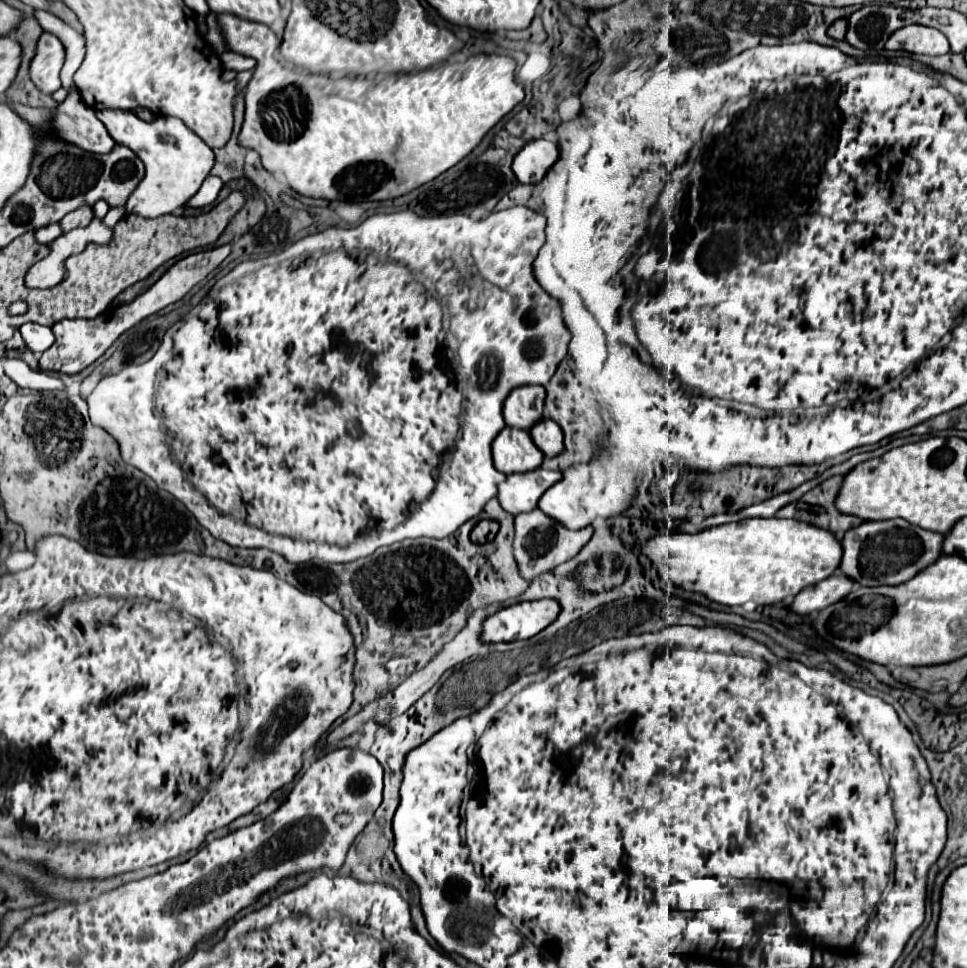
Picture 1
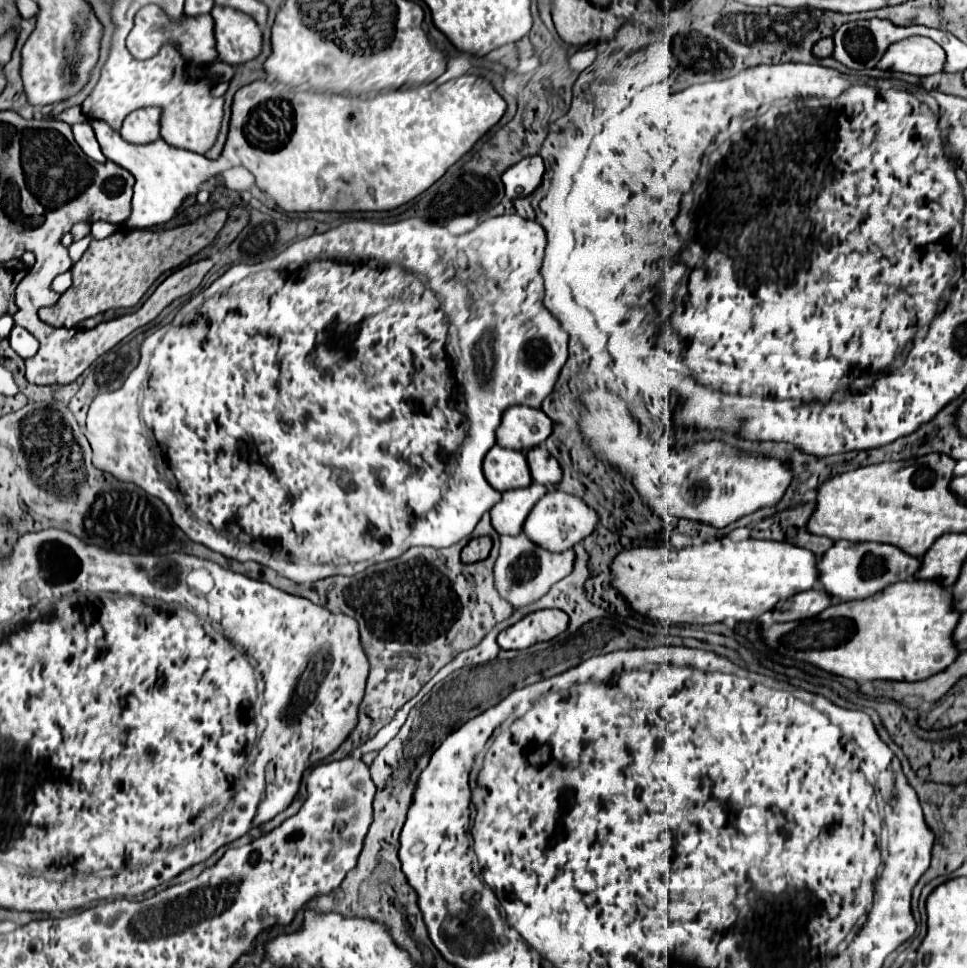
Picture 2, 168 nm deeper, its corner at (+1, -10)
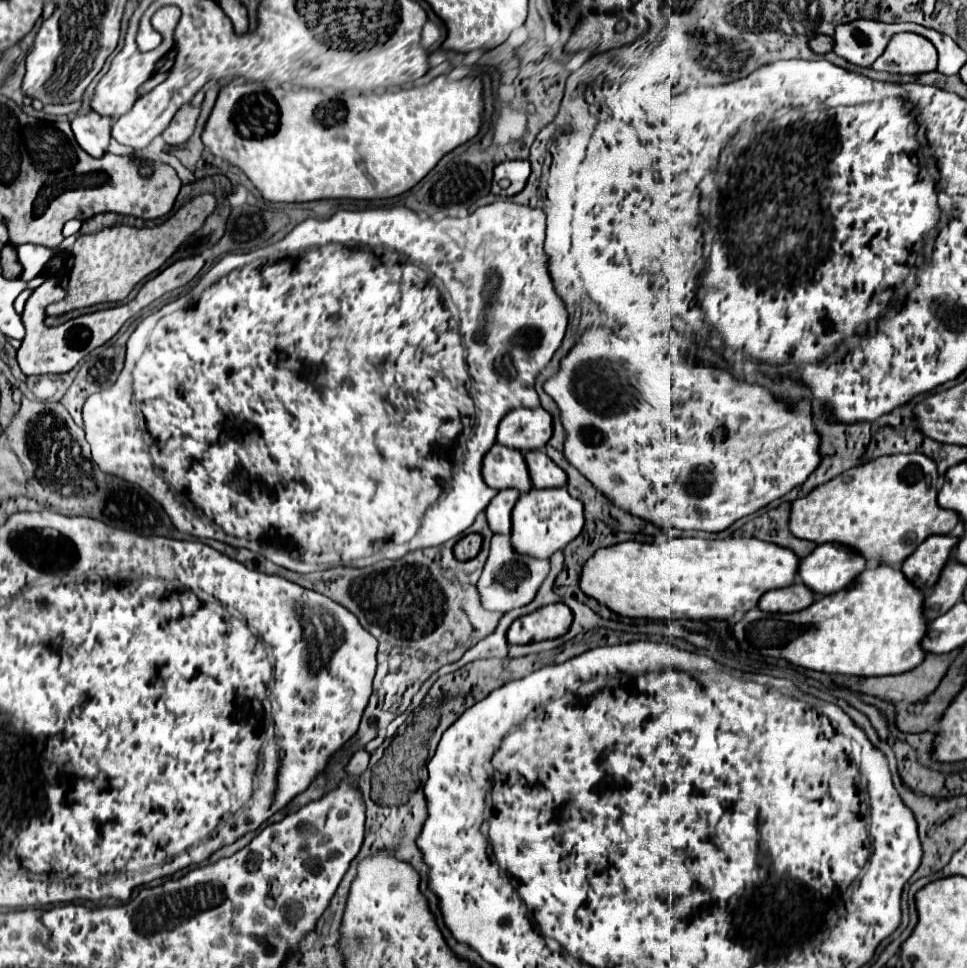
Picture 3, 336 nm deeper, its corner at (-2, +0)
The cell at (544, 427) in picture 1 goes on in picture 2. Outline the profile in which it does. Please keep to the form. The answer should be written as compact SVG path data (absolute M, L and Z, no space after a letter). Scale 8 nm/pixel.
M533 447L527 451L527 465L531 471L531 477L535 483L541 483L545 487L553 487L561 481L561 467L557 463L557 459L553 459L553 455L549 455L549 451L545 451L545 447Z

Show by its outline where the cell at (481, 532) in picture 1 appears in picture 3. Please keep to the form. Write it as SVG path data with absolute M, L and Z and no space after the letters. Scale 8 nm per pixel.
M470 533L470 535L462 537L462 539L456 543L454 555L456 555L456 559L460 559L460 561L468 561L468 559L474 559L474 557L476 557L476 553L480 551L480 547L482 547L482 537L480 537L478 533Z

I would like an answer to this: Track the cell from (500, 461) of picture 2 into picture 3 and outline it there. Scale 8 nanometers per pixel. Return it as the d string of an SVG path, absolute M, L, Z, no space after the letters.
M494 443L484 457L482 477L490 487L498 491L514 487L526 493L532 489L532 481L530 481L522 453L498 443Z

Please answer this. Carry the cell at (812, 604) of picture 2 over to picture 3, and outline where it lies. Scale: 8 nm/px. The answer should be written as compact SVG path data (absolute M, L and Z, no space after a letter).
M796 581L790 587L782 587L782 589L764 593L758 607L762 611L770 611L770 613L792 613L792 611L806 609L814 599L816 599L814 591L806 589L806 585L802 581Z

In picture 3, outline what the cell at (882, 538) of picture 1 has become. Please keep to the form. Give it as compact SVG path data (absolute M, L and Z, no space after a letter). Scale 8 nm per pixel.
M822 543L800 563L798 575L804 581L804 585L808 585L816 595L828 595L852 585L852 581L856 581L856 577L866 567L868 567L866 559L860 557L854 549L846 549L840 543Z

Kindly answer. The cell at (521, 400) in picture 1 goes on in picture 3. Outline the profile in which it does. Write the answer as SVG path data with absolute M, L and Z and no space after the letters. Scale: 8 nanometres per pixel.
M544 407L512 409L498 427L498 443L518 451L540 449L546 445L550 435L552 415Z

